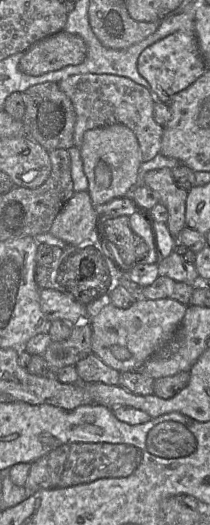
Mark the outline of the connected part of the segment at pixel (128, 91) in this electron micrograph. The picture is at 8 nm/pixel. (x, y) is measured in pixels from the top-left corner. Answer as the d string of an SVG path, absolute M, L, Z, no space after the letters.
M92 73L71 75L60 81L58 86L71 100L75 110L75 146L80 148L86 131L118 123L125 125L136 135L142 162L152 160L160 153L163 127L154 119L154 105L157 100L148 88L126 77Z

